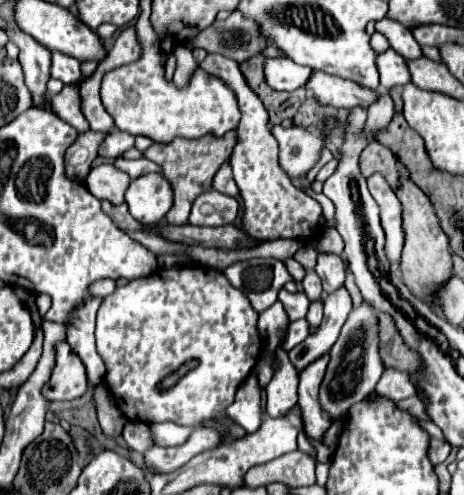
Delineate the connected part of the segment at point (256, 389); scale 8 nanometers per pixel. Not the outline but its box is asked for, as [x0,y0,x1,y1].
[226,376,262,432]

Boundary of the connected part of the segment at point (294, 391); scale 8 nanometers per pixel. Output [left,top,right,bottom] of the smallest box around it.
[266,354,298,418]

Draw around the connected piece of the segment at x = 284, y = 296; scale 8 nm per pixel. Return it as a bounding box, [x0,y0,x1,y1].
[278,290,310,322]

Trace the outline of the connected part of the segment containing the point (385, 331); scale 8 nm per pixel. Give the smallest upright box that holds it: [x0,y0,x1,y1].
[380,314,422,374]

